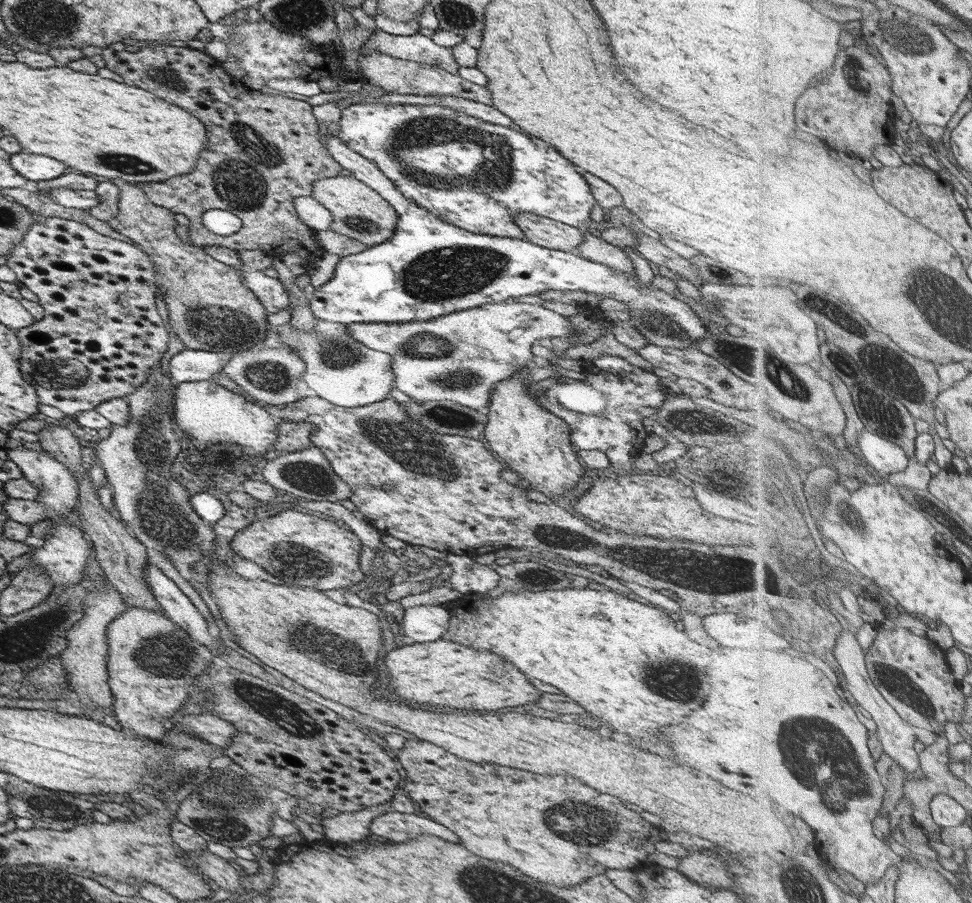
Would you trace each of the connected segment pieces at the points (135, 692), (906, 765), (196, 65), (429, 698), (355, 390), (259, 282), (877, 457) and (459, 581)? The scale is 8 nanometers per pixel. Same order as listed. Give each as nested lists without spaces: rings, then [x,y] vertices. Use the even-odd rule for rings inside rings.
[[[138,606],[128,607],[107,625],[106,681],[113,697],[111,712],[122,730],[135,738],[144,736],[149,740],[160,739],[170,726],[168,718],[172,718],[189,697],[193,681],[216,660],[205,646],[187,638],[185,631],[164,613]]]
[[[848,630],[841,631],[833,648],[833,655],[842,668],[849,692],[851,692],[856,702],[871,714],[872,719],[877,725],[877,738],[882,744],[884,752],[893,762],[904,768],[905,772],[922,770],[920,754],[915,750],[915,744],[917,744],[917,736],[915,733],[918,731],[918,728],[903,720],[893,710],[891,703],[883,698],[881,691],[875,686],[873,679],[869,676],[867,662],[865,662],[865,652],[863,652],[861,644],[857,642],[855,635]]]
[[[158,45],[145,47],[137,52],[114,52],[111,48],[103,47],[100,56],[105,63],[104,68],[121,76],[126,83],[186,110],[206,128],[208,142],[197,160],[197,168],[193,168],[191,173],[159,182],[134,183],[141,187],[153,206],[166,208],[176,217],[187,217],[190,222],[187,226],[188,238],[194,245],[223,246],[235,251],[261,251],[275,257],[287,253],[296,254],[303,258],[302,262],[309,262],[309,266],[313,259],[323,254],[316,241],[316,233],[301,222],[292,203],[294,196],[309,195],[316,180],[333,178],[342,170],[320,142],[318,124],[311,115],[312,106],[299,100],[248,90],[240,81],[227,75],[220,62],[201,51],[189,48]],[[213,209],[226,210],[239,218],[239,230],[227,236],[207,230],[201,222],[201,215]]]
[[[442,639],[423,644],[408,642],[408,645],[387,653],[383,664],[393,692],[413,706],[421,704],[436,708],[493,712],[506,706],[522,707],[527,702],[535,701],[541,693],[529,684],[527,676],[523,676],[497,654],[473,650],[463,644]]]
[[[315,317],[312,332],[293,329],[289,323],[284,323],[271,329],[269,337],[276,340],[278,345],[286,344],[296,350],[297,355],[304,362],[301,379],[317,397],[332,405],[343,408],[365,406],[387,398],[389,390],[394,388],[394,374],[390,367],[391,356],[367,348],[351,338],[346,331],[346,325]]]
[[[243,265],[237,269],[242,276],[242,284],[255,295],[255,299],[263,306],[267,315],[289,308],[288,293],[283,290],[276,278],[266,276],[261,271],[255,271]]]
[[[864,429],[856,435],[856,442],[861,446],[871,466],[875,466],[877,470],[890,475],[907,470],[911,458],[902,446],[892,440]]]
[[[444,554],[445,562],[453,570],[447,585],[465,593],[482,593],[486,595],[497,586],[499,576],[492,566],[477,564],[465,555]]]

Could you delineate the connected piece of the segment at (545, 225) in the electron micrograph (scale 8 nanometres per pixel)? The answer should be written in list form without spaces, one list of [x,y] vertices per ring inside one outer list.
[[[517,213],[512,220],[527,242],[549,250],[573,252],[582,240],[582,231],[533,213]]]

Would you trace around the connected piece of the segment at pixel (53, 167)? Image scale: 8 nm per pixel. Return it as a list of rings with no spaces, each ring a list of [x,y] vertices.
[[[26,152],[11,155],[8,163],[28,183],[52,179],[69,172],[69,168],[53,158]]]

